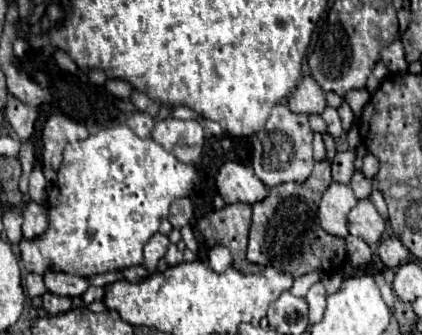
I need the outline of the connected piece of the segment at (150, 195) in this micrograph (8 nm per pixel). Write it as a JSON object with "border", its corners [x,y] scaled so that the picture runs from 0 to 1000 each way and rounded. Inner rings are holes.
{"border":[[[303,373],[251,379],[199,421],[161,427],[152,439],[152,481],[137,510],[128,564],[114,582],[114,684],[66,719],[47,719],[52,779],[62,809],[100,821],[109,803],[213,827],[256,809],[289,809],[294,797],[318,797],[336,785],[336,743],[351,713],[374,690],[384,654],[398,648],[403,606],[445,588],[469,534],[460,493],[422,481],[365,415],[332,415]]]}

